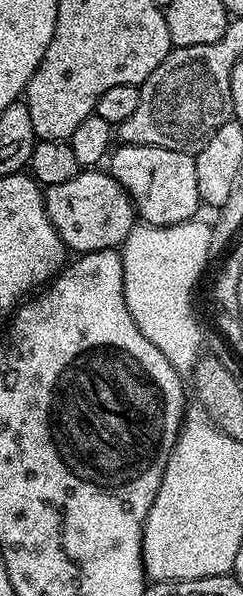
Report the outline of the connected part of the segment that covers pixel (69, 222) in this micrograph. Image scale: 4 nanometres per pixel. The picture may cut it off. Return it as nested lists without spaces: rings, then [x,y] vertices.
[[[83,169],[69,181],[43,191],[43,204],[64,247],[71,253],[110,251],[122,248],[127,234],[136,226],[135,205],[127,190],[103,169]]]

